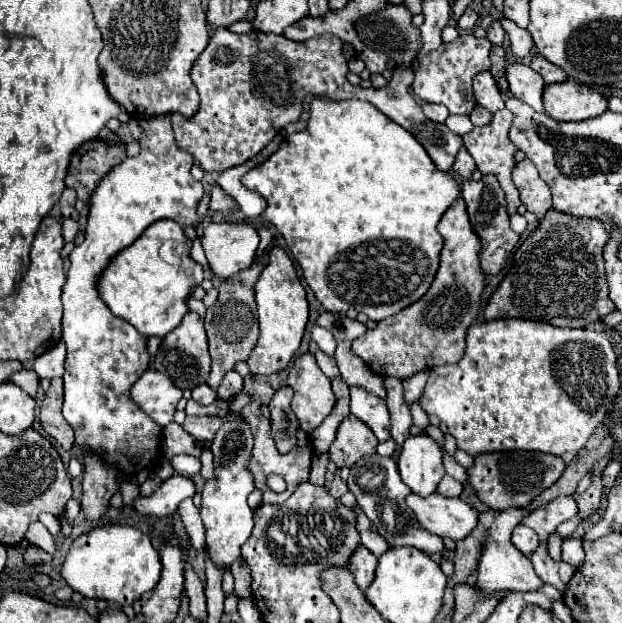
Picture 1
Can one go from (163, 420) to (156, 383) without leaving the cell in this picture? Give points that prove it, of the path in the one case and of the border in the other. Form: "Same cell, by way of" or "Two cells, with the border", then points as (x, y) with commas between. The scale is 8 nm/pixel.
Same cell, by way of (170, 415)

